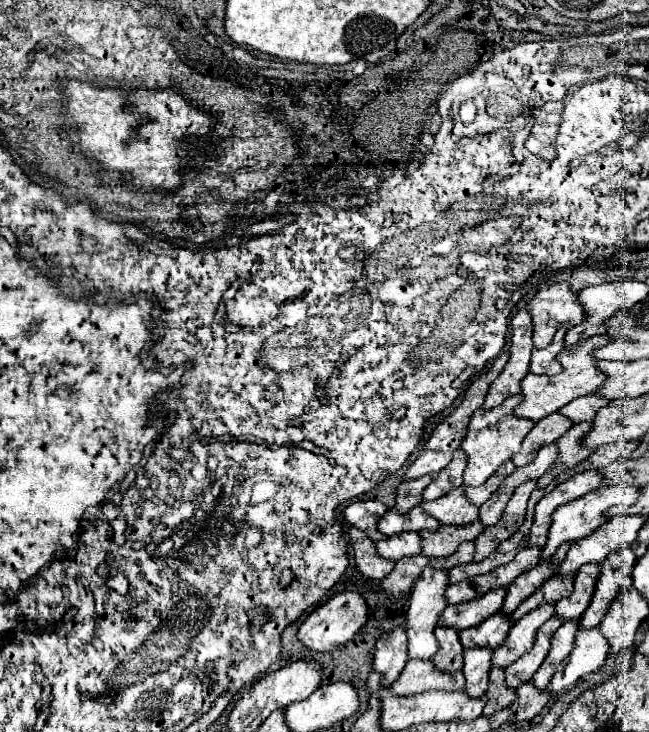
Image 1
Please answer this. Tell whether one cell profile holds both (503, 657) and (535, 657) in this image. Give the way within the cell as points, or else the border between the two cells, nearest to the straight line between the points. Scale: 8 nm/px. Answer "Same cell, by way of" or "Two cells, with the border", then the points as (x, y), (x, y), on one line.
Two cells, with the border (505, 669), (534, 647), (538, 628), (555, 615)

